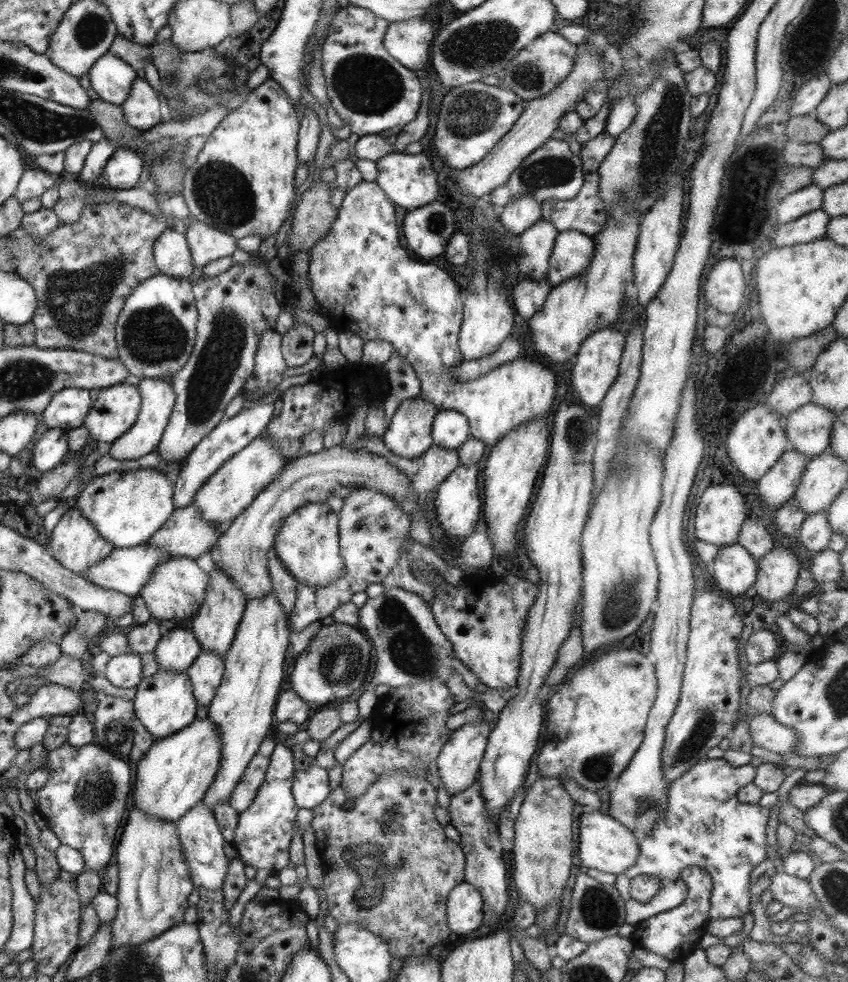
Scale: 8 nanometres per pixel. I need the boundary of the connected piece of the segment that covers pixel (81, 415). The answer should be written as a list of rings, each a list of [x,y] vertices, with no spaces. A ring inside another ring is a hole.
[[[63,388],[50,398],[44,407],[42,421],[46,429],[75,429],[83,425],[86,415],[92,408],[88,390]]]

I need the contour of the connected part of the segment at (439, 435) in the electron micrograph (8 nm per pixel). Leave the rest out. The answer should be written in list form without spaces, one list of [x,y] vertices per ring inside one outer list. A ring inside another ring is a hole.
[[[440,410],[431,426],[431,439],[436,447],[456,452],[470,437],[465,416],[454,410]]]

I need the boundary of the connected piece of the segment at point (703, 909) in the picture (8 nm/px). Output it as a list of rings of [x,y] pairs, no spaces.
[[[699,868],[683,869],[680,873],[680,882],[687,884],[687,893],[682,904],[638,922],[634,925],[635,930],[631,936],[634,948],[663,956],[665,960],[672,960],[674,963],[681,962],[693,949],[699,948],[699,940],[706,932],[706,926],[710,920],[708,911],[712,883],[707,872]]]

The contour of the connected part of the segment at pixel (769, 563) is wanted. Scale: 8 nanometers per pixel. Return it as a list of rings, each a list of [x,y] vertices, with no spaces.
[[[775,545],[765,556],[757,560],[757,576],[752,593],[765,602],[777,602],[785,598],[797,580],[797,557],[781,546]]]

